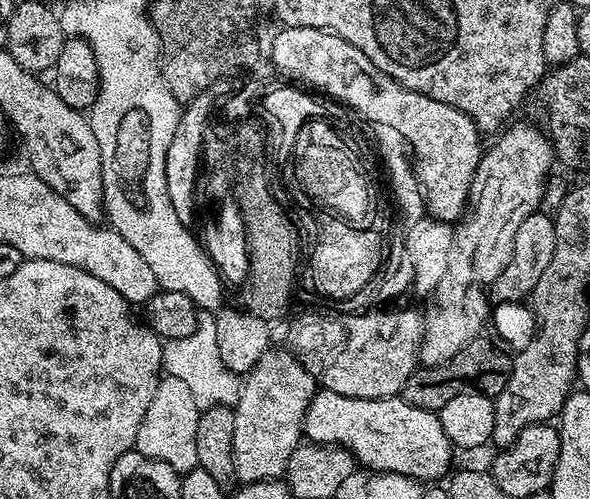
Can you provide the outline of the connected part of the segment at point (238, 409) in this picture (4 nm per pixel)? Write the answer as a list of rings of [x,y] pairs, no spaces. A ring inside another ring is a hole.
[[[276,346],[268,348],[241,383],[237,404],[233,407],[233,460],[236,461],[235,479],[239,483],[281,479],[285,475],[289,457],[301,445],[306,412],[317,394],[318,384],[311,372],[298,362],[294,356],[296,354],[290,352]]]

